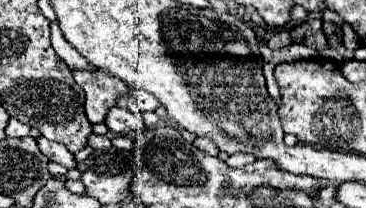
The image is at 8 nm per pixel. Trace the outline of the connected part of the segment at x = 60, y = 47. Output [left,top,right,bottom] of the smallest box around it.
[51,20,95,70]

